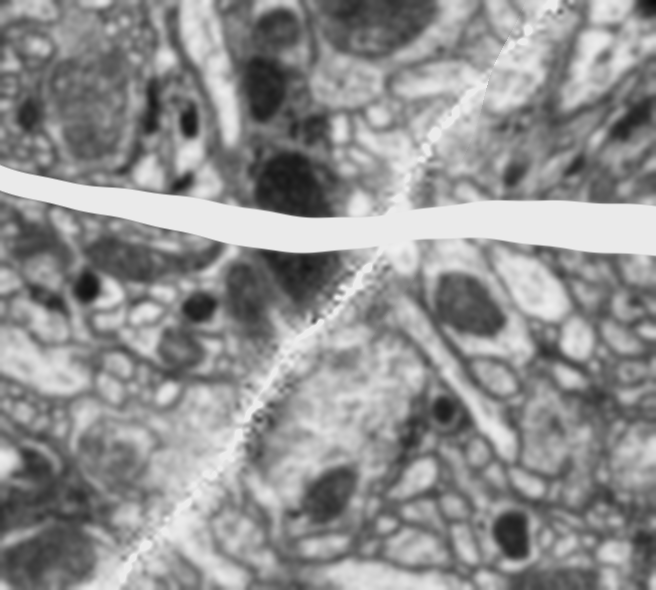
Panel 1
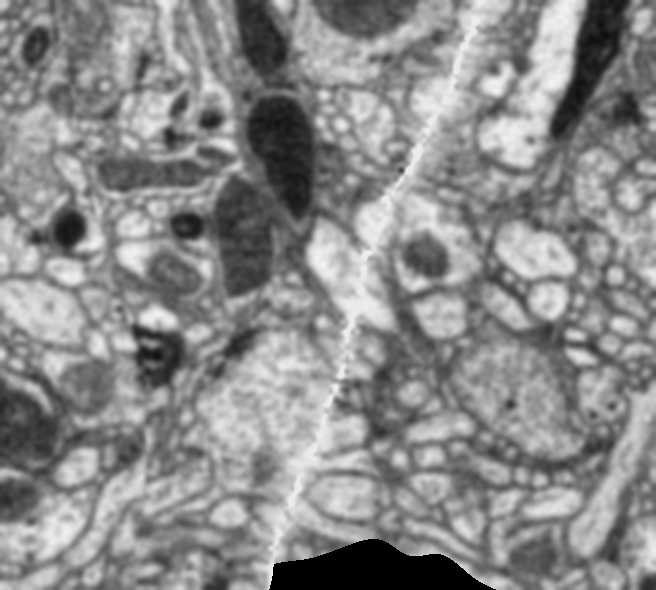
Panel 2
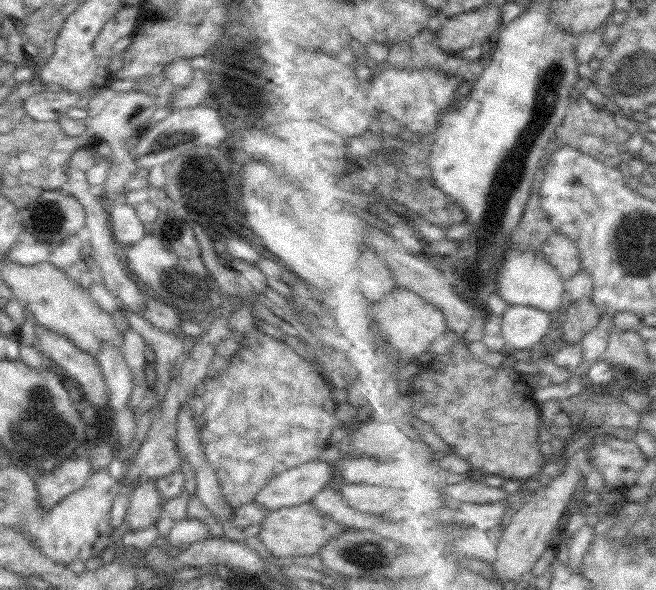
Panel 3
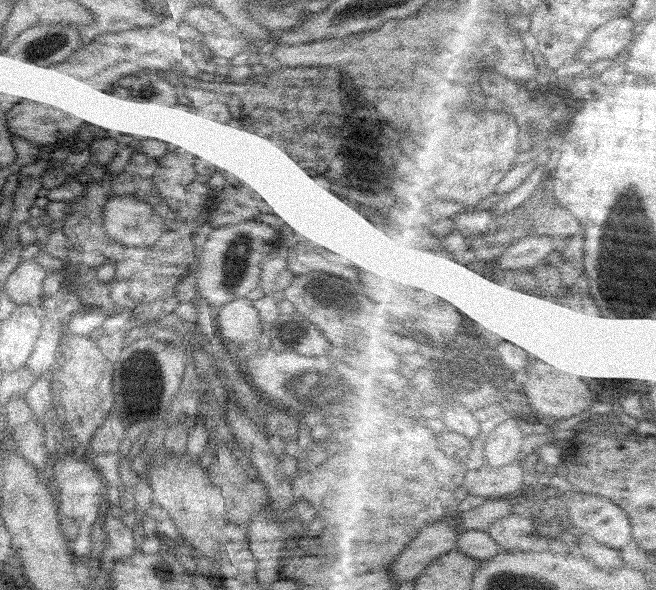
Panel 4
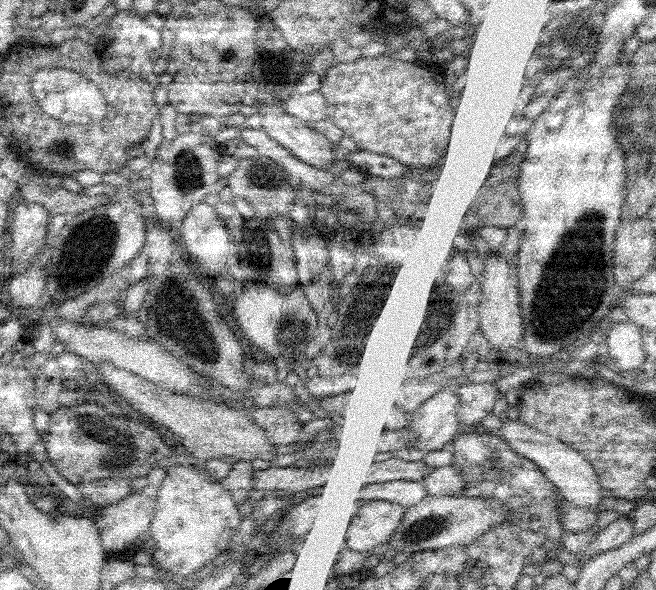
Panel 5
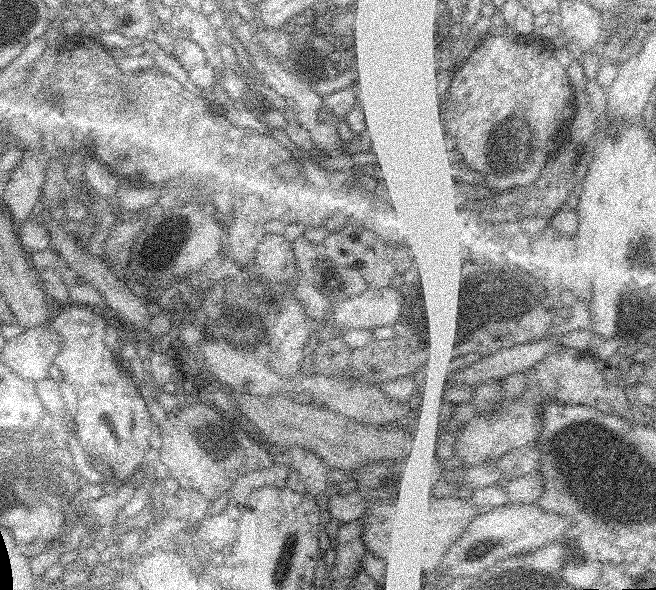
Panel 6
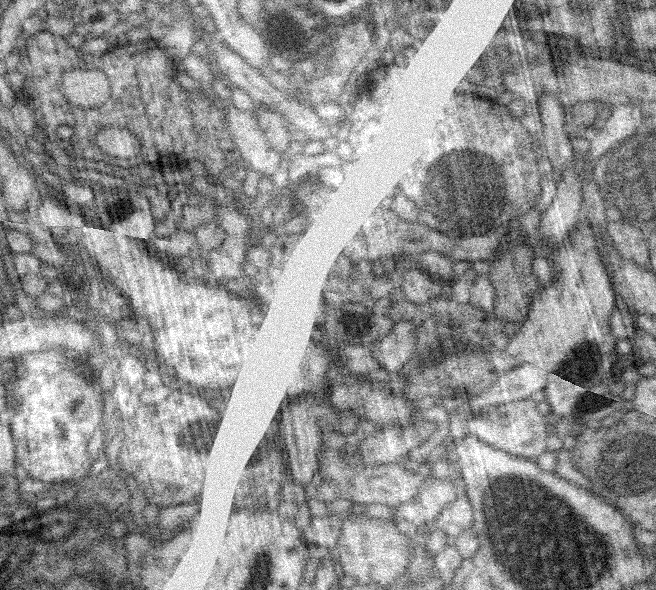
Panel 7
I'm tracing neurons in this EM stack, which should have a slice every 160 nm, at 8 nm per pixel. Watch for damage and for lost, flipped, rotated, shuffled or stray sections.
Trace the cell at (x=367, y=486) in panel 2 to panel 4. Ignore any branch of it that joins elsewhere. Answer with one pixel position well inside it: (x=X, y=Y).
(x=449, y=580)

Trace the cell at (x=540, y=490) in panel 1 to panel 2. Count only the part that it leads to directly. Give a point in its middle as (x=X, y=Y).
(x=450, y=424)

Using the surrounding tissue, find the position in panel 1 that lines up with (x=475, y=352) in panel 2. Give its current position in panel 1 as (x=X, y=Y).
(x=526, y=411)

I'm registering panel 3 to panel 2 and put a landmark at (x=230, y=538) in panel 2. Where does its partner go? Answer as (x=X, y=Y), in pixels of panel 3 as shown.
(x=207, y=547)

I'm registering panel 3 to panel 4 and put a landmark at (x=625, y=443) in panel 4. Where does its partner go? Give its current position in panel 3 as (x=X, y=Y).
(x=477, y=378)

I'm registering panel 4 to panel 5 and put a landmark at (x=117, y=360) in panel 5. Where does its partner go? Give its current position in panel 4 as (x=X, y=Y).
(x=195, y=503)

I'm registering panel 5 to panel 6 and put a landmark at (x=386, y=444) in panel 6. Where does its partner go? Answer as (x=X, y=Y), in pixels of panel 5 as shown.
(x=318, y=454)

